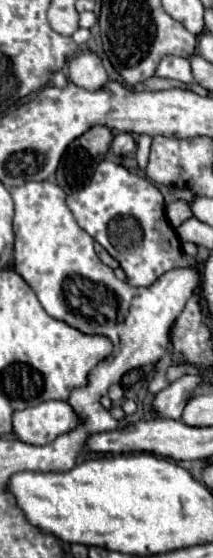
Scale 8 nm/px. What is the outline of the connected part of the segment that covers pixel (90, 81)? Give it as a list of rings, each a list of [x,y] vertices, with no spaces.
[[[87,49],[69,61],[67,77],[71,83],[87,91],[99,91],[107,83],[107,73],[101,65],[101,59]]]

